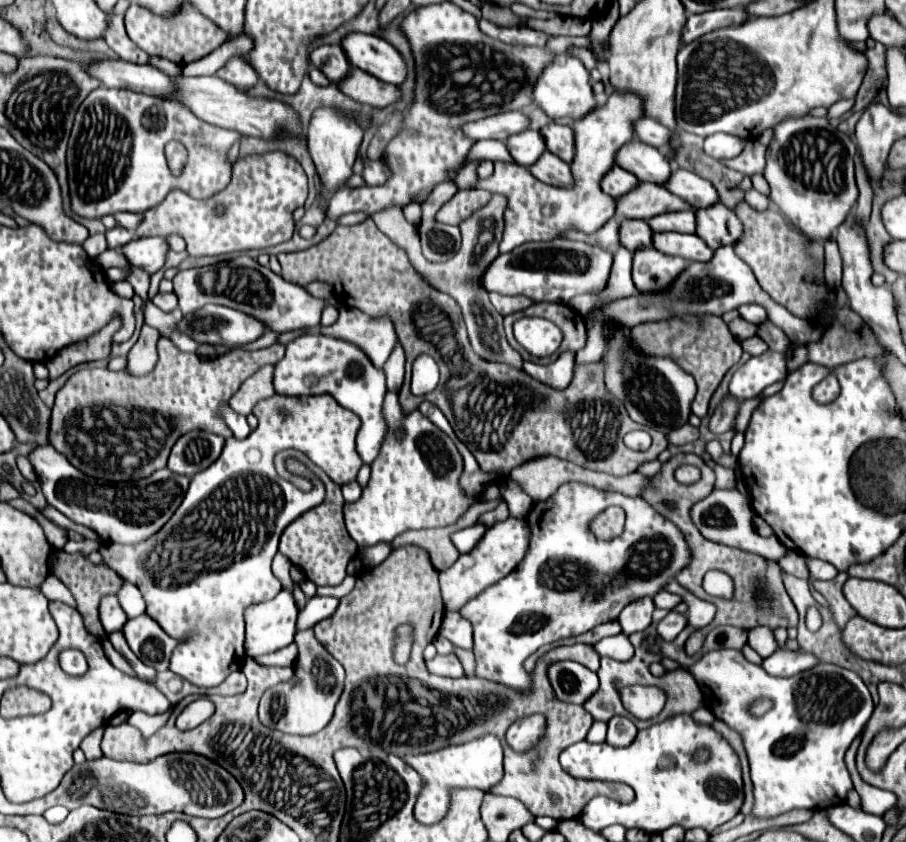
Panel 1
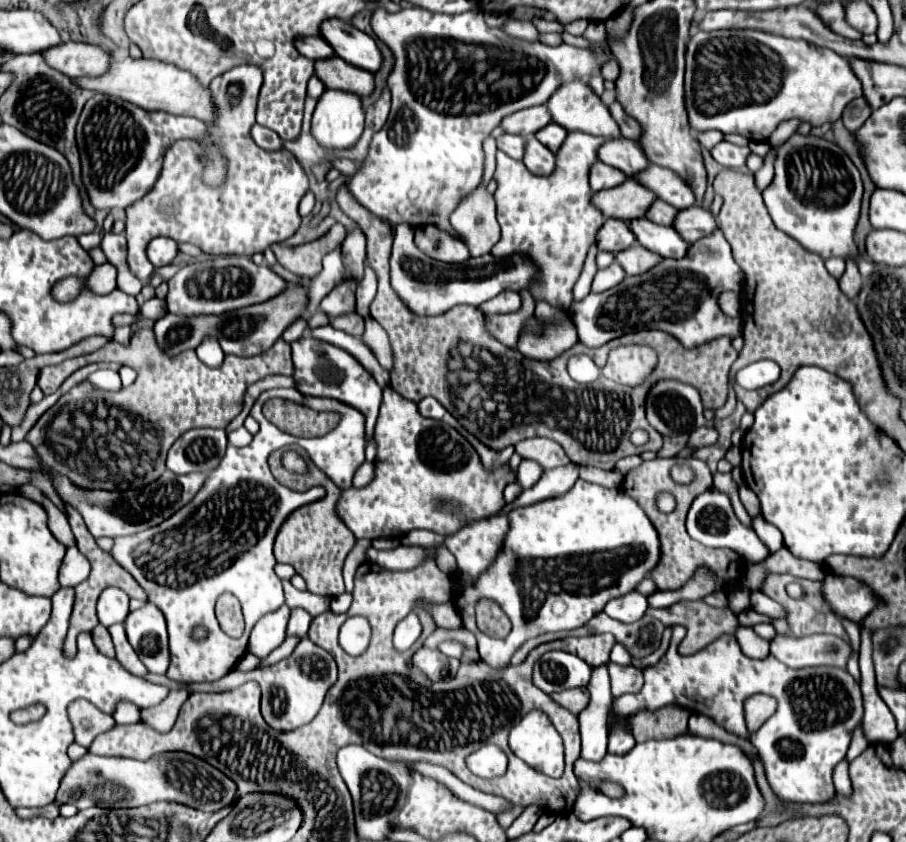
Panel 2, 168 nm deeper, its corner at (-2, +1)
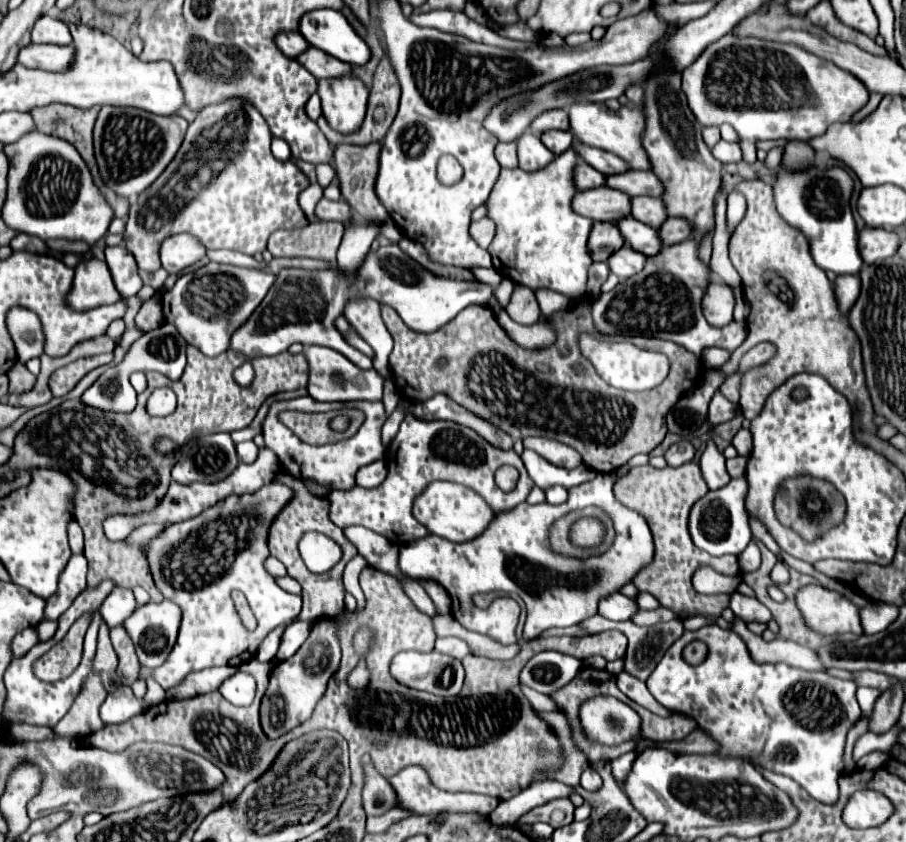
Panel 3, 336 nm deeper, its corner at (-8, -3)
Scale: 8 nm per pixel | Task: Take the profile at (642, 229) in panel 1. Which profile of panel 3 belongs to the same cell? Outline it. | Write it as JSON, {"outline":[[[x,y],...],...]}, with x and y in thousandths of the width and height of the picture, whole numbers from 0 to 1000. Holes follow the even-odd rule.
{"outline":[[[655,265],[648,293],[655,310],[668,310],[677,298],[688,293],[688,281],[677,265]]]}

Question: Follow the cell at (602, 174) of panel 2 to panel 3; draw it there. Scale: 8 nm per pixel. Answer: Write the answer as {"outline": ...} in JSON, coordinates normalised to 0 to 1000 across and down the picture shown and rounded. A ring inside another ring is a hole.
{"outline":[[[639,191],[635,196],[635,203],[632,203],[632,215],[635,215],[635,222],[637,224],[650,224],[650,222],[663,222],[668,220],[668,208],[657,203],[652,196]]]}

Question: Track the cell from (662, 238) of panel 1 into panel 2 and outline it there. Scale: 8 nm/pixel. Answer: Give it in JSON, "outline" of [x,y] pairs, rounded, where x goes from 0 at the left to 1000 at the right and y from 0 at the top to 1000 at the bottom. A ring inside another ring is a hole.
{"outline":[[[712,258],[699,260],[694,270],[712,296],[716,296],[730,305],[752,308],[758,303],[758,298],[763,293],[743,270],[730,270],[725,265],[719,265]]]}

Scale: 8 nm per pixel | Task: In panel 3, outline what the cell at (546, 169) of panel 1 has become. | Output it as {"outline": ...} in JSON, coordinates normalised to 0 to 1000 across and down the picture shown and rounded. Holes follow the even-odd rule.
{"outline":[[[582,156],[571,165],[571,186],[573,186],[573,198],[577,203],[593,203],[599,201],[604,194],[608,194],[613,184],[597,170],[595,163]]]}

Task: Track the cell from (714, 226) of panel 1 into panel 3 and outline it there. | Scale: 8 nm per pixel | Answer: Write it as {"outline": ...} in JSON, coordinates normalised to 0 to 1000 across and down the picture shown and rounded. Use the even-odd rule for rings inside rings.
{"outline":[[[747,258],[736,260],[725,277],[732,291],[745,291],[763,281],[763,265],[756,265],[756,260],[747,260]]]}

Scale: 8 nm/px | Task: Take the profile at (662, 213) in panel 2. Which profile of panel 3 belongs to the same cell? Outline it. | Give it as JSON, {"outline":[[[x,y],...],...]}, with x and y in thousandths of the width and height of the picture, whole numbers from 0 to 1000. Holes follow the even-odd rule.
{"outline":[[[696,234],[696,258],[701,258],[708,265],[725,272],[736,260],[736,253],[734,253],[734,246],[732,246],[730,236],[723,236],[723,234]]]}

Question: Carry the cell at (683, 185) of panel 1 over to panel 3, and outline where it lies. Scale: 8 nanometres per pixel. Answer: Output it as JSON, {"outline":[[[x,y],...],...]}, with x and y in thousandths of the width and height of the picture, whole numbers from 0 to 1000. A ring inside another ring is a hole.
{"outline":[[[690,203],[683,208],[670,208],[668,220],[674,224],[683,224],[692,229],[694,234],[701,232],[716,232],[716,234],[730,234],[732,222],[721,203]]]}

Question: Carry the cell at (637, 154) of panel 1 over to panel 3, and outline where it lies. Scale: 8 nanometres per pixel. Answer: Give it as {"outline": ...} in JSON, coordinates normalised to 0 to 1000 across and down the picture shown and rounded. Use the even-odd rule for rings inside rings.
{"outline":[[[639,167],[632,170],[632,177],[637,179],[637,184],[648,191],[655,201],[659,201],[661,205],[666,208],[679,208],[679,205],[688,205],[688,203],[694,203],[694,196],[683,189],[681,184],[674,184],[670,179],[663,179],[663,177],[657,177],[657,175],[648,175]]]}

